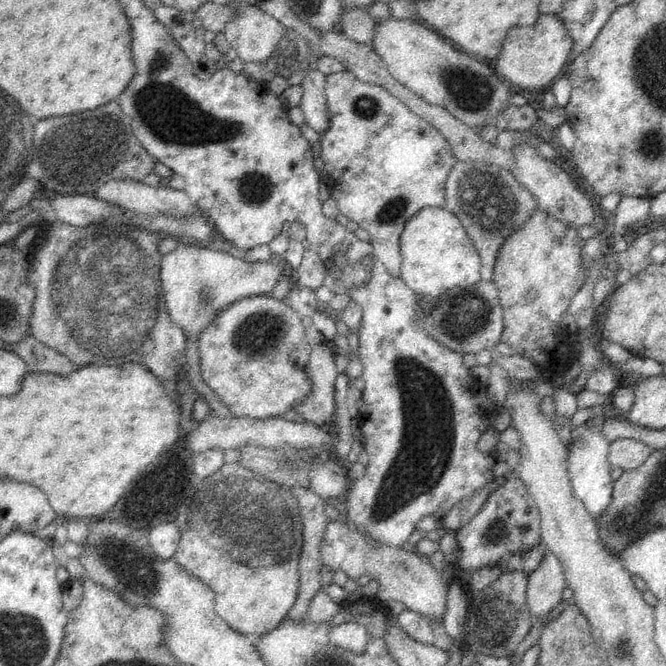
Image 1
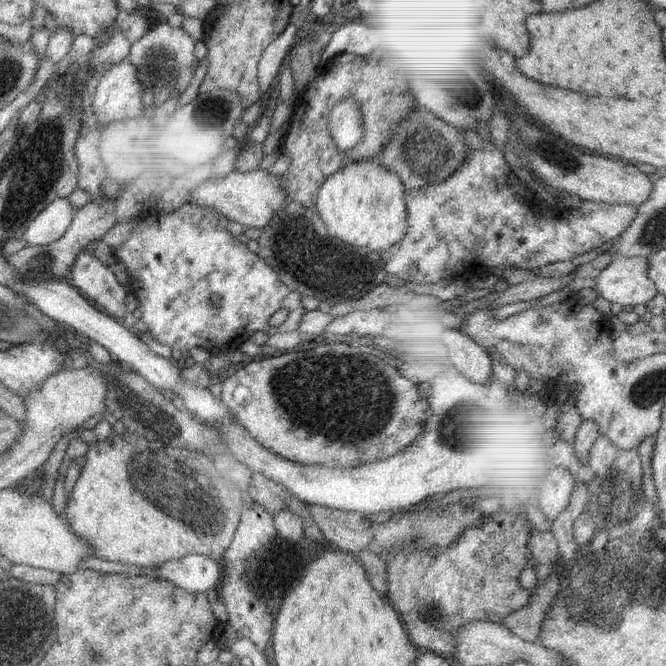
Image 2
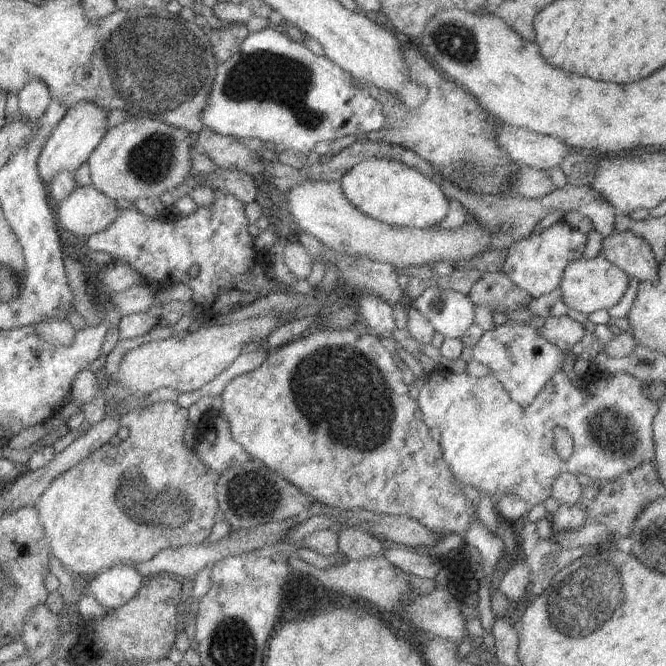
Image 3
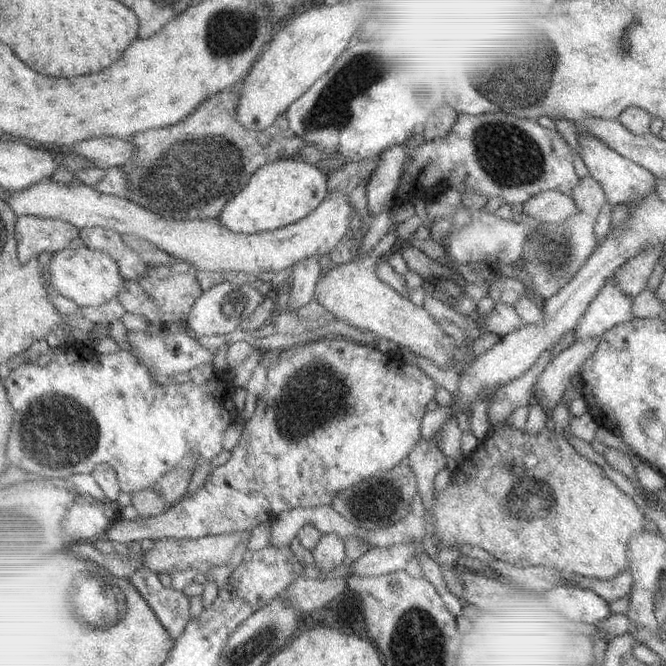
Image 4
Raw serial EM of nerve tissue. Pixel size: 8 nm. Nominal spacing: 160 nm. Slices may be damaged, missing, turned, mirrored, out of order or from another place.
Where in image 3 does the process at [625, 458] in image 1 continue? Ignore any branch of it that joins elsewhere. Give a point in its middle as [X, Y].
[137, 159]

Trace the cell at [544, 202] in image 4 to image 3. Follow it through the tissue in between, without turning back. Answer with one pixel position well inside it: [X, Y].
[85, 212]

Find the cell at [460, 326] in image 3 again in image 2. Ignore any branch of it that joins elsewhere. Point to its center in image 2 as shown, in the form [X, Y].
[467, 357]

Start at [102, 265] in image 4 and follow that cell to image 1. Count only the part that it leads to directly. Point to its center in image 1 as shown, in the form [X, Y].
[252, 36]

